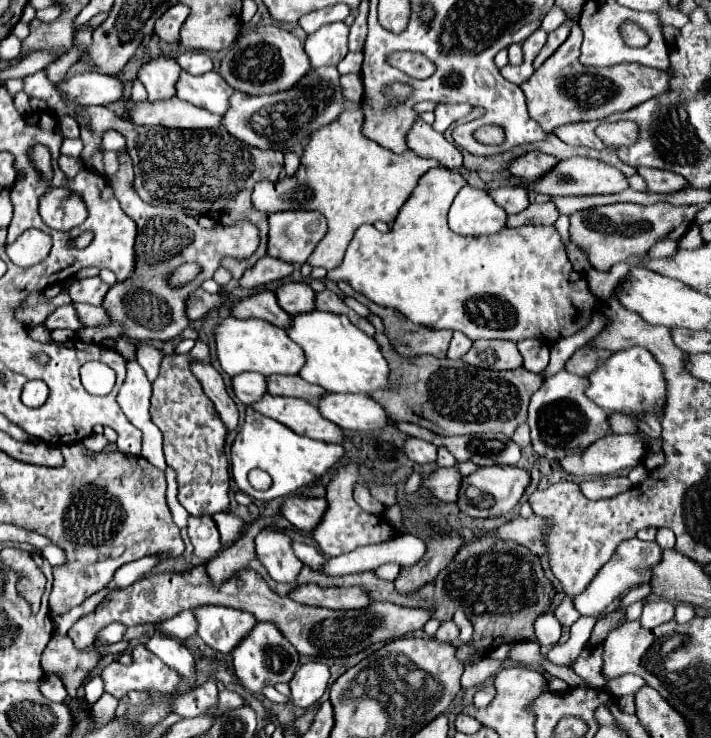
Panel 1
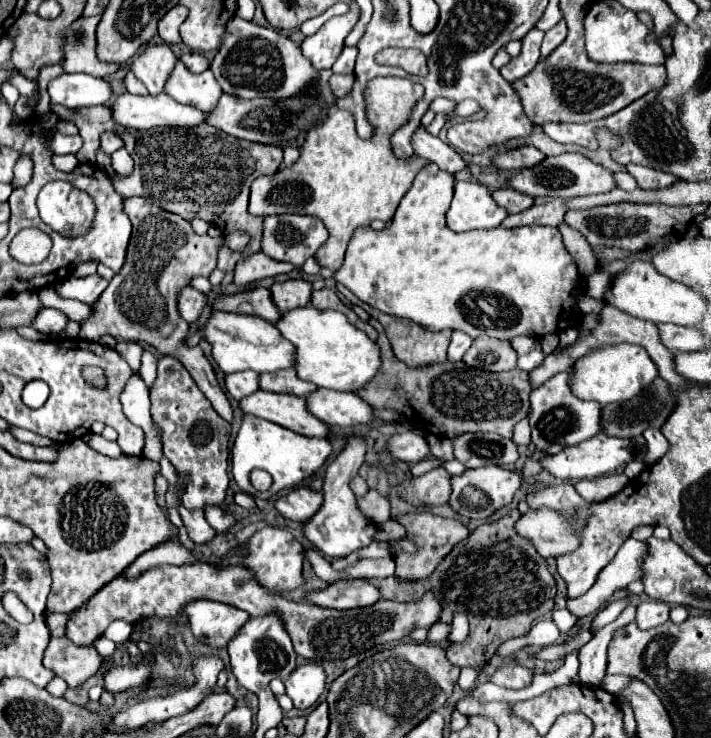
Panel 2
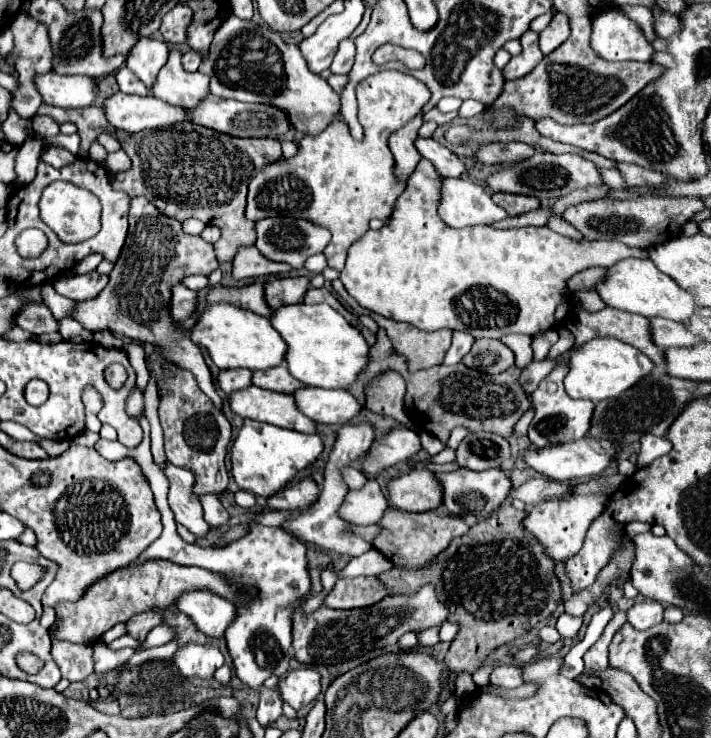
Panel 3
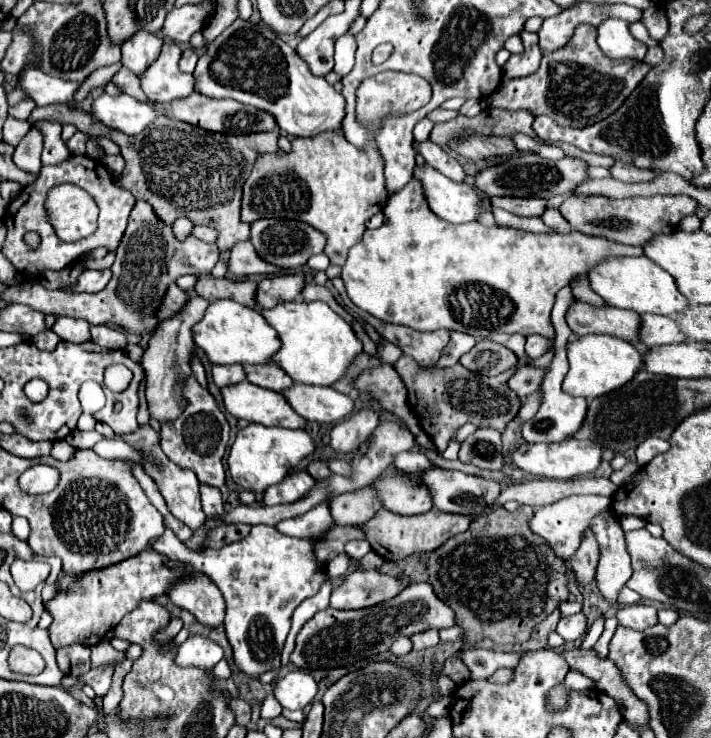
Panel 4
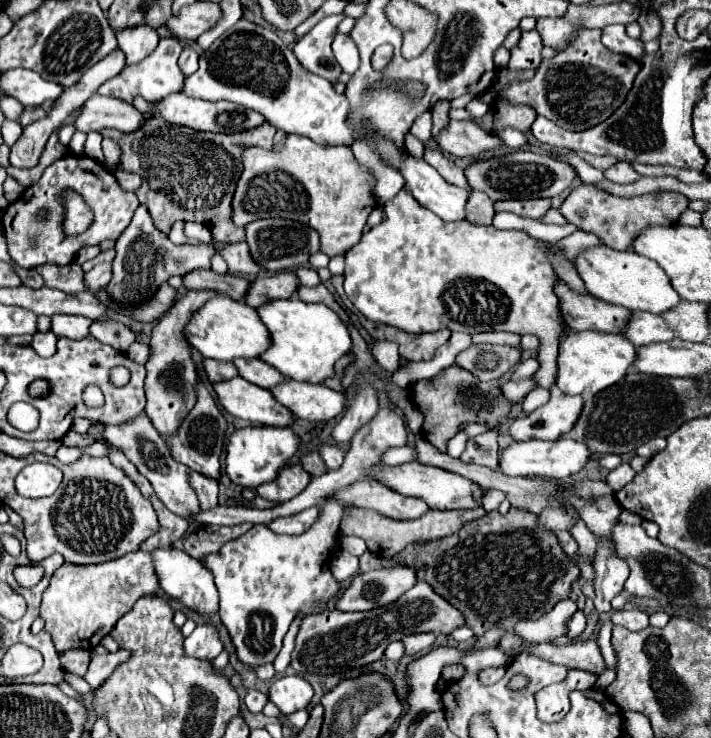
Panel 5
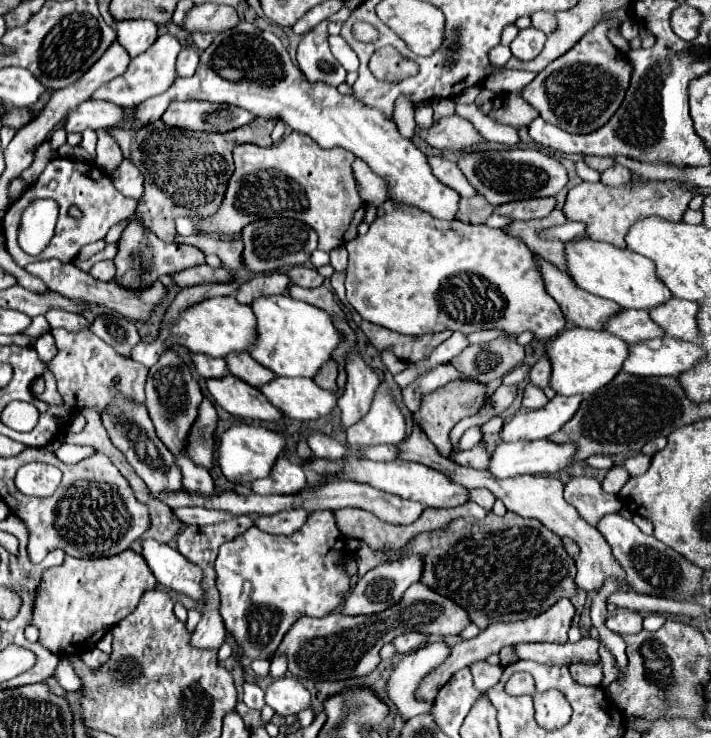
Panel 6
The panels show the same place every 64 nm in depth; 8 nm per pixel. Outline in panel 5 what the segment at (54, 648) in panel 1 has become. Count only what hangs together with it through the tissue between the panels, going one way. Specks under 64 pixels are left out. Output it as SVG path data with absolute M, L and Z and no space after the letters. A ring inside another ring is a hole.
M68 650L66 654L60 654L60 658L62 658L64 670L78 674L78 676L86 674L86 668L88 668L88 652L86 650Z

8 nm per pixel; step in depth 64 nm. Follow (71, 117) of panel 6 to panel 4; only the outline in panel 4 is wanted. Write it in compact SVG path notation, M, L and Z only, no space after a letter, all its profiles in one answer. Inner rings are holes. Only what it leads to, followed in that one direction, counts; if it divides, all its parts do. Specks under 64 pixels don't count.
M102 94L96 100L92 100L88 114L92 116L94 122L100 122L108 128L114 128L132 136L140 134L158 116L154 108L134 100L128 94L122 94L122 96Z

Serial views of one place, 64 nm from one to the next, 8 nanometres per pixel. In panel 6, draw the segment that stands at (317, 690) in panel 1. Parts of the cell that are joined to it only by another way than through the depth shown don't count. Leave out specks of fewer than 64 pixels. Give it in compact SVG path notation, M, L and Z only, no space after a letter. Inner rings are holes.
M286 676L286 678L278 678L270 682L264 694L264 702L278 716L292 716L312 706L310 692L294 676Z

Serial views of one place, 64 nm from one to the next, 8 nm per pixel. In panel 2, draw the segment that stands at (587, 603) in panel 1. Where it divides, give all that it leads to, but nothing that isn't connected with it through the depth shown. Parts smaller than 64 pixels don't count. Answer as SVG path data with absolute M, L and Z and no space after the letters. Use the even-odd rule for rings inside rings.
M628 538L616 552L614 560L606 568L602 568L600 576L596 578L596 584L584 596L568 598L568 610L576 618L596 614L600 610L600 604L604 604L614 590L626 588L630 582L640 580L640 564L644 554L646 544Z

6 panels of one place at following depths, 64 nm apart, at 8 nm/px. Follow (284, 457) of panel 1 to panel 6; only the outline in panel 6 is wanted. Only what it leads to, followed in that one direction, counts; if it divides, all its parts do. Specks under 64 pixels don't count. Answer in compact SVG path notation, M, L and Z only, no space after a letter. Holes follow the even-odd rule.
M234 424L226 432L222 432L218 442L218 464L222 474L234 484L252 484L258 478L266 478L276 458L284 450L284 438L268 428L250 426L250 424Z

